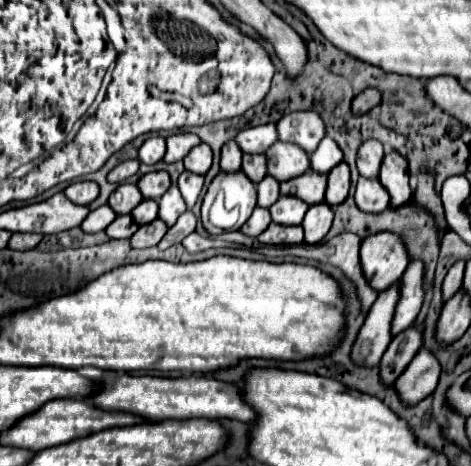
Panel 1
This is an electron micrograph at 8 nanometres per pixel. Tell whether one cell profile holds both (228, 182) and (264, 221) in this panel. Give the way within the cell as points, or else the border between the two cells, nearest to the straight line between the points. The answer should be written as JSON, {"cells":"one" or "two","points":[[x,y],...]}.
{"cells":"two","points":[[240,230],[244,226],[244,223],[248,222],[248,219],[252,216],[252,213],[255,211],[255,208],[257,206]]}

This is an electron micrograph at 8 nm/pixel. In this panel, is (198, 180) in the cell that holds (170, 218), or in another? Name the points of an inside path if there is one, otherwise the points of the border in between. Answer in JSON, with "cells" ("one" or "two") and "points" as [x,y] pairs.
{"cells":"two","points":[[177,184],[180,193],[183,195],[184,201],[187,203],[187,210]]}

